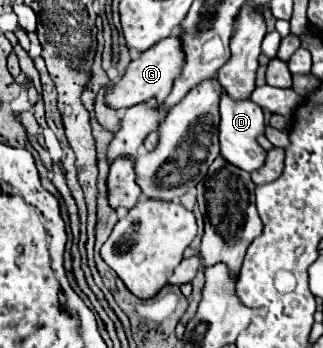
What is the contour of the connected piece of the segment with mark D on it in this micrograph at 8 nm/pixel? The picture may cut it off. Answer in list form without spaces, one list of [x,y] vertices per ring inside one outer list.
[[[227,91],[221,93],[221,103],[219,103],[219,113],[221,113],[221,123],[219,123],[219,141],[221,141],[221,155],[245,169],[245,171],[255,171],[255,169],[261,169],[265,165],[265,159],[267,159],[267,151],[257,143],[257,137],[265,133],[265,115],[263,115],[263,109],[253,103],[249,97],[243,99],[243,101],[235,101],[229,97]]]

